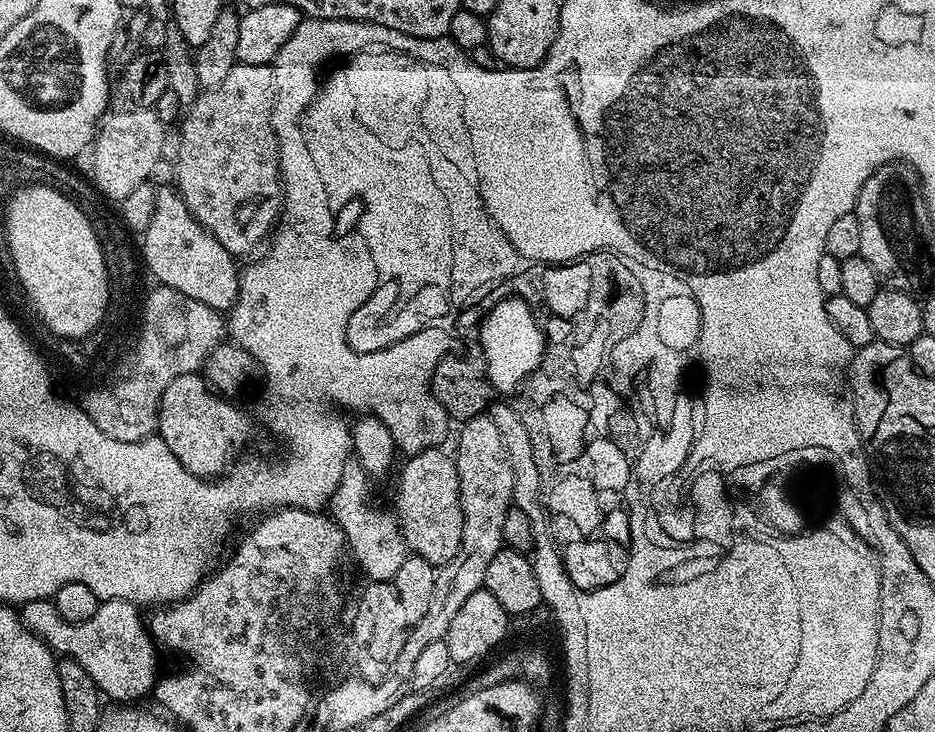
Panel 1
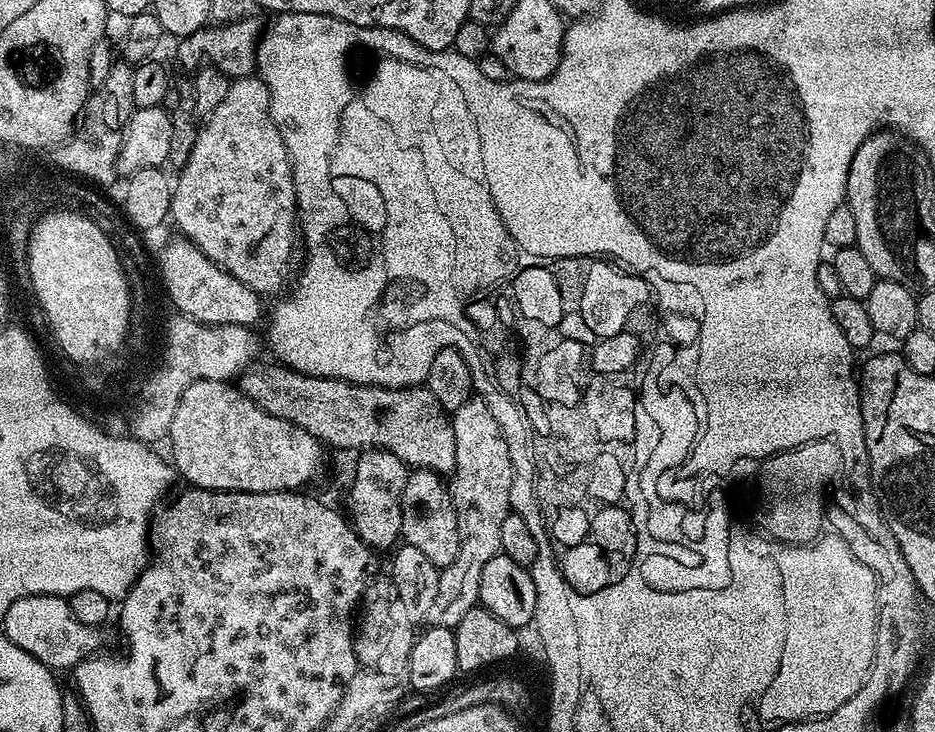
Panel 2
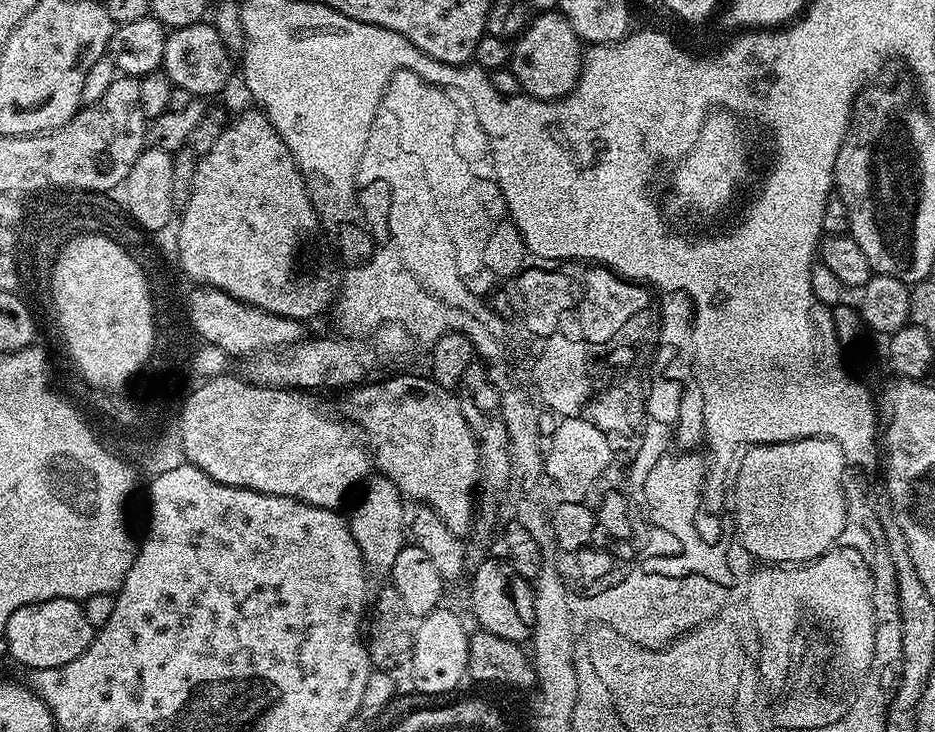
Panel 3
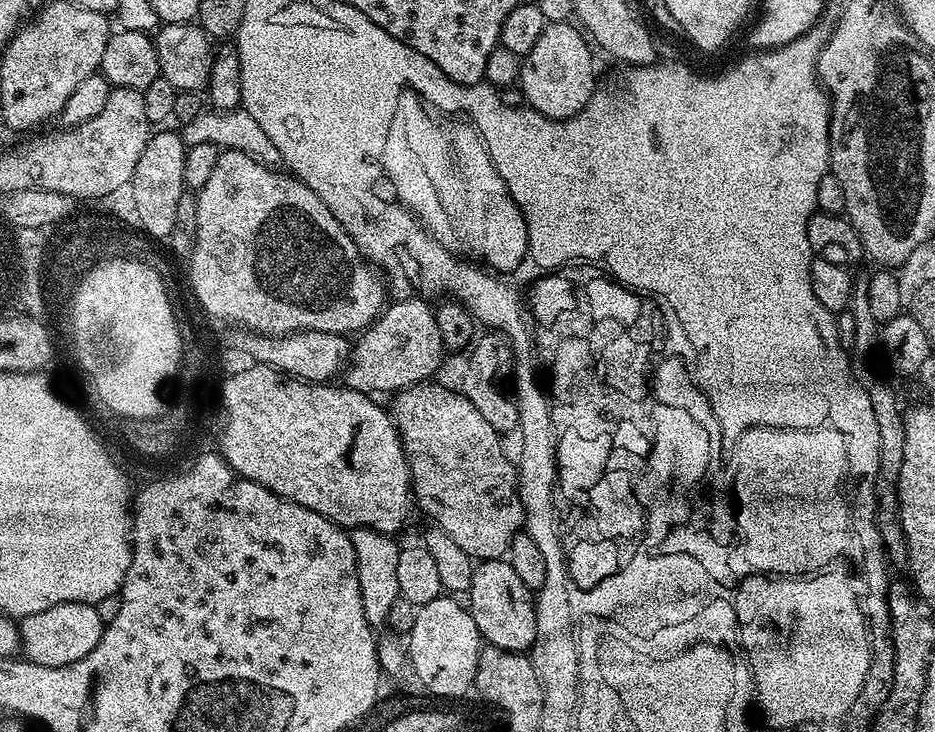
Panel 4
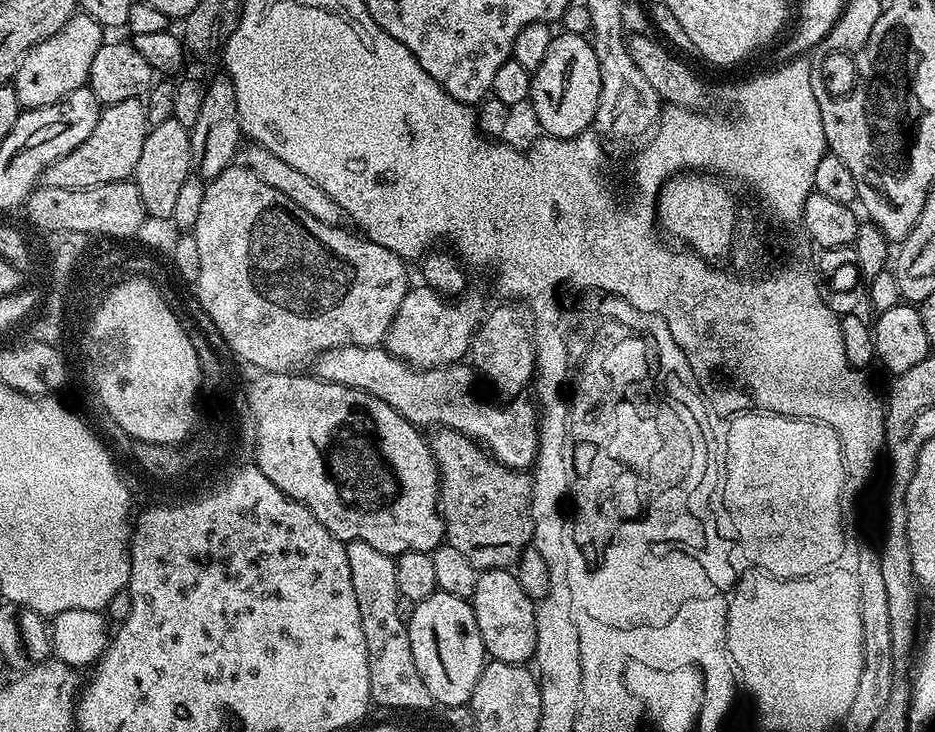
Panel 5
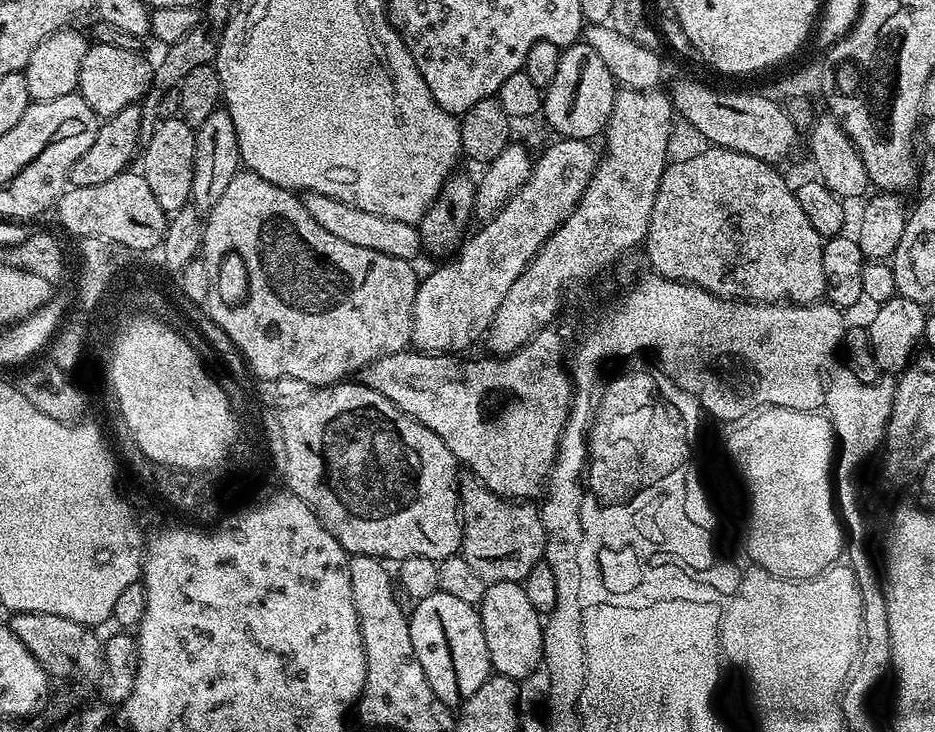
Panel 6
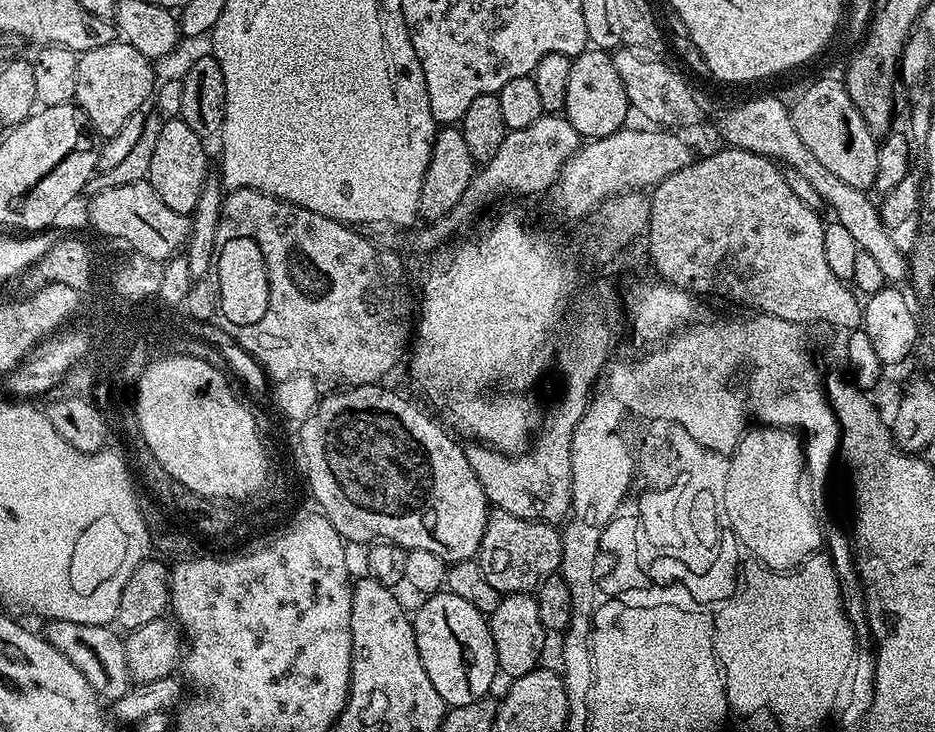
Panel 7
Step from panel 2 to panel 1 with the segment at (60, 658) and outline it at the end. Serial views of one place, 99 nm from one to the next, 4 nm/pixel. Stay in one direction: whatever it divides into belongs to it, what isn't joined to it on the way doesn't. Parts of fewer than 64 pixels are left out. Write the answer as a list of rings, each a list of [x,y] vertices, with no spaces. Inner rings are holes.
[[[51,599],[32,600],[19,609],[20,619],[38,639],[43,640],[53,653],[78,662],[78,666],[82,666],[82,670],[86,670],[86,674],[90,674],[90,678],[94,678],[94,682],[100,688],[101,693],[107,699],[109,696],[112,700],[120,700],[116,702],[141,701],[138,699],[146,695],[147,692],[149,695],[155,689],[158,679],[158,673],[156,673],[156,667],[160,664],[159,658],[156,657],[158,645],[152,639],[145,617],[144,620],[140,617],[140,612],[141,609],[129,600],[106,600],[101,602],[98,610],[94,610],[94,618],[86,618],[86,622],[71,624],[62,619]]]

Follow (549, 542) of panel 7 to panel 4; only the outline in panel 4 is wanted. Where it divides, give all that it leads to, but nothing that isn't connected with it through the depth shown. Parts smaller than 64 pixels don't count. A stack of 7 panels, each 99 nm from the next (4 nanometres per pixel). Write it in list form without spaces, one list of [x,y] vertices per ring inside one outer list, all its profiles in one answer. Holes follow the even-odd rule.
[[[421,382],[412,384],[395,393],[396,400],[390,407],[390,416],[396,425],[396,433],[400,436],[400,445],[404,448],[404,453],[408,459],[408,469],[412,475],[412,495],[415,503],[432,519],[431,523],[435,527],[441,528],[446,534],[450,534],[450,538],[454,538],[454,542],[458,542],[458,546],[462,546],[462,550],[466,550],[466,554],[472,557],[473,561],[481,560],[499,560],[507,557],[508,547],[512,539],[520,533],[524,527],[524,507],[520,501],[520,490],[518,487],[518,468],[510,457],[504,453],[504,444],[501,433],[494,430],[494,426],[490,426],[490,422],[486,422],[486,418],[482,418],[482,414],[478,414],[478,410],[474,410],[474,406],[463,392],[455,387],[443,388],[440,384],[432,384],[436,382]]]

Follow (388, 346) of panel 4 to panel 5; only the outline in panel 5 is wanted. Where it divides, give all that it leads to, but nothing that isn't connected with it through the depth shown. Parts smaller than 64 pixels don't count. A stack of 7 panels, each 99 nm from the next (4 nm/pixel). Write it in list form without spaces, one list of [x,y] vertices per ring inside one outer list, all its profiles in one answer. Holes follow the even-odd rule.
[[[409,287],[406,298],[402,298],[402,306],[398,306],[398,314],[392,319],[392,325],[386,337],[388,351],[414,368],[441,368],[444,364],[463,361],[469,355],[472,347],[472,335],[476,332],[482,319],[479,298],[465,294],[451,300],[441,296],[435,288],[419,287]]]

